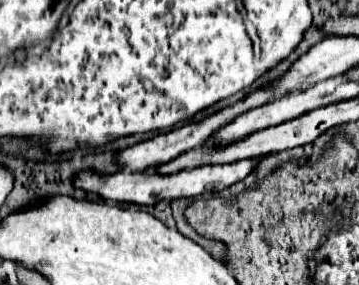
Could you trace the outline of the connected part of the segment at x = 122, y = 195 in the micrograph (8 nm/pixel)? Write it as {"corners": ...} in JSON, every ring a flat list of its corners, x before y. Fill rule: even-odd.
{"corners":[[245,159,245,161,237,161,237,163,229,163,229,165,205,165,205,167,197,167,197,169,187,169,187,171,179,171,175,175,157,175,153,171,153,167,149,171,143,173,129,173,129,171,121,171,115,175,99,175,95,171,81,171,75,175,73,179,73,187,77,191,85,191,85,193,95,193,105,201,117,201,117,203,137,203,137,205,155,205,161,199,179,199,179,197,197,197,201,193,207,191,223,191,225,187,241,181,243,177,247,177,253,167,259,163,261,159]]}

